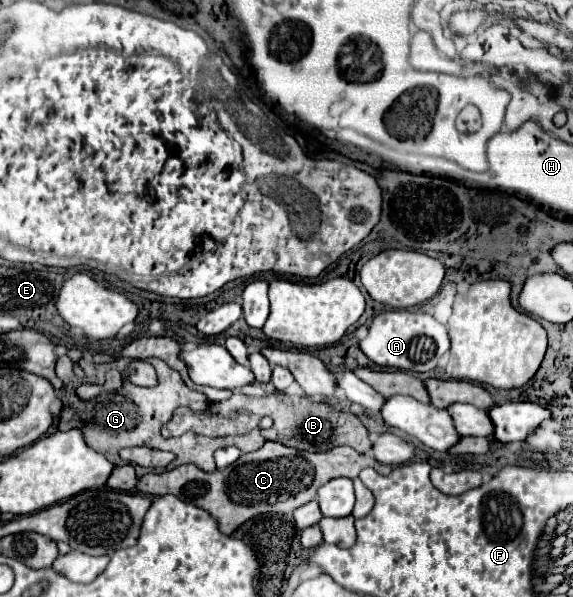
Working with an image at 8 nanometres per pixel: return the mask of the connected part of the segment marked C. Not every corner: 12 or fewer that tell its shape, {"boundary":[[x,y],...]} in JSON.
{"boundary":[[266,441],[206,473],[180,465],[108,487],[176,495],[232,535],[262,513],[294,513],[336,477],[392,467],[350,447],[308,453]]}

